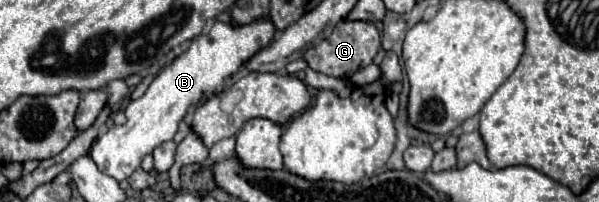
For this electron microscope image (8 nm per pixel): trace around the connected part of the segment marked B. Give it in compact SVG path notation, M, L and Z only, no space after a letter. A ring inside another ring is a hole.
M270 18L252 20L250 24L232 24L216 20L206 34L200 34L192 40L190 48L182 52L172 64L164 66L142 98L130 102L124 108L126 124L112 126L106 130L90 148L90 158L100 172L120 180L130 178L130 174L140 166L146 154L152 154L162 142L168 142L178 132L178 124L196 106L202 98L210 98L216 92L222 92L226 82L242 70L246 60L256 52L266 48L274 40L276 28Z

